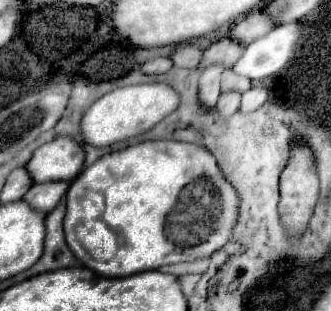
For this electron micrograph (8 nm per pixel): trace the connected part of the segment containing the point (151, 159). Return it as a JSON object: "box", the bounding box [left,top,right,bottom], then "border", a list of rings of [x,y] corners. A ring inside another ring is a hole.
{"box":[65,141,237,277],"border":[[[143,141],[103,155],[73,181],[67,191],[65,239],[87,269],[103,277],[127,277],[163,265],[211,257],[229,243],[233,225],[237,225],[237,205],[237,189],[221,177],[217,159],[205,145]],[[197,177],[211,179],[215,197],[207,203],[207,231],[199,231],[199,249],[189,249],[197,245],[183,249],[167,237],[165,219],[181,189]]]}

